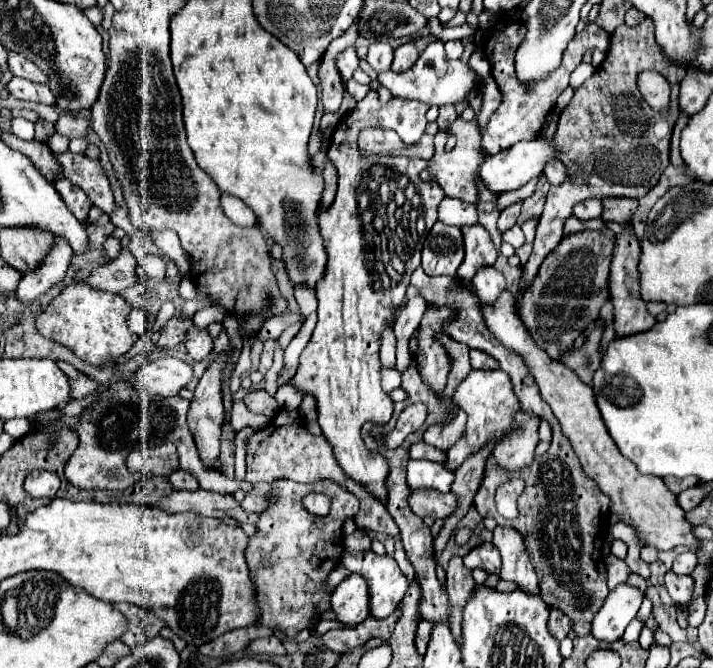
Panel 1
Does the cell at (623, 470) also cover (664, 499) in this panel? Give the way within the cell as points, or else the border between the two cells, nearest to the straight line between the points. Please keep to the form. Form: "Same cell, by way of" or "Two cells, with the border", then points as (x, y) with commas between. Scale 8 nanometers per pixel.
Same cell, by way of (642, 493)

